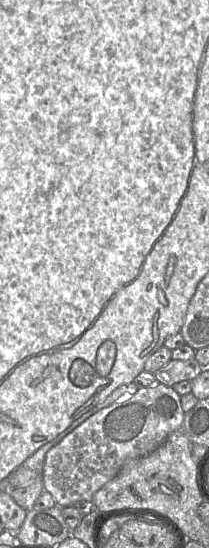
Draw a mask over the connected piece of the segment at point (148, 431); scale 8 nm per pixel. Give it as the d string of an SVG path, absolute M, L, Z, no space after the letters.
M158 382L151 387L139 388L131 397L113 403L87 418L47 452L42 467L44 490L54 497L60 508L74 506L79 501L92 501L94 493L112 480L127 460L150 454L172 433L182 430L184 417L181 396L172 386Z

